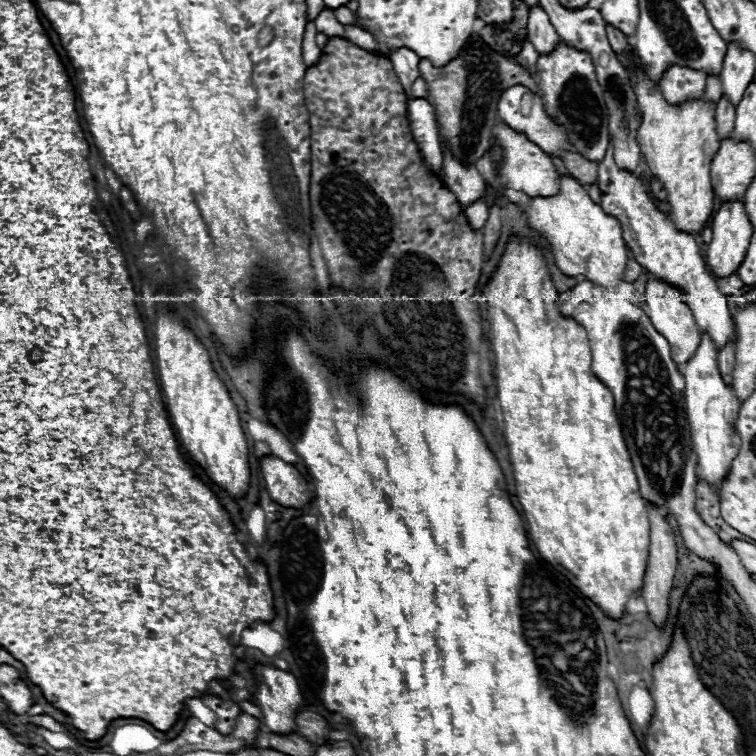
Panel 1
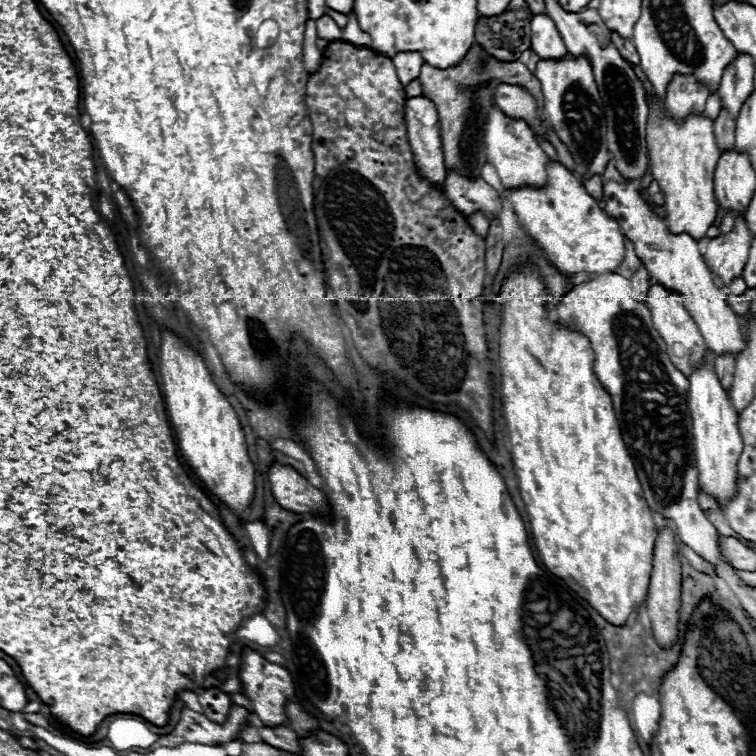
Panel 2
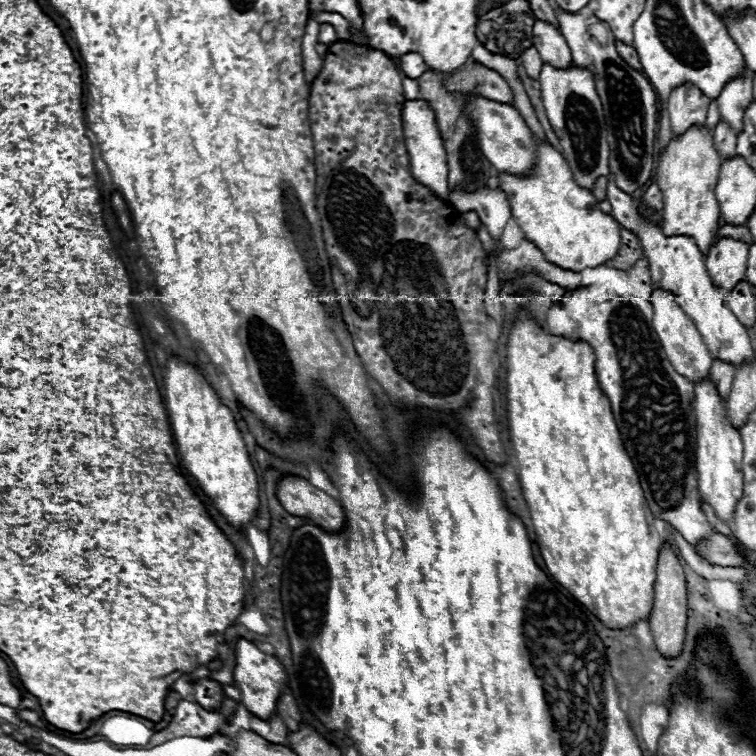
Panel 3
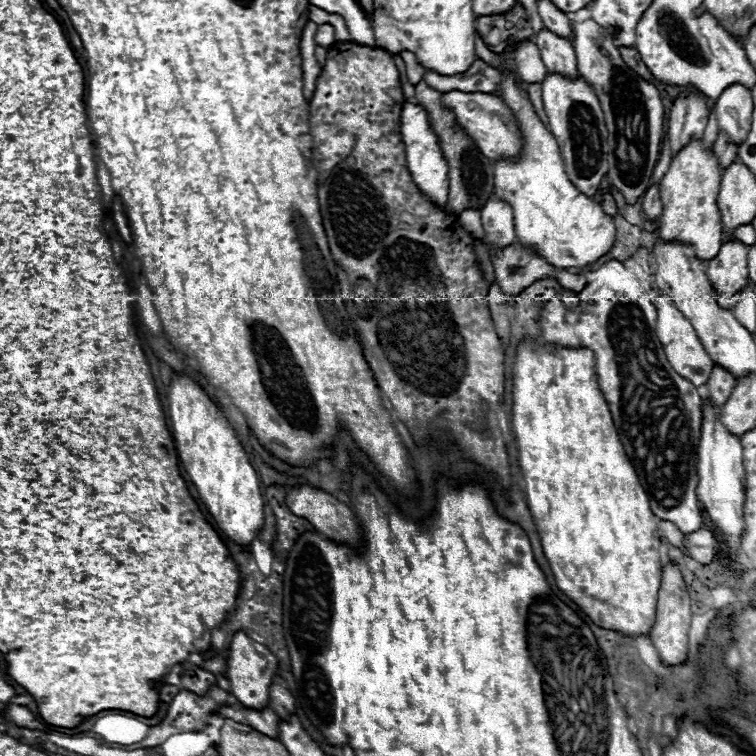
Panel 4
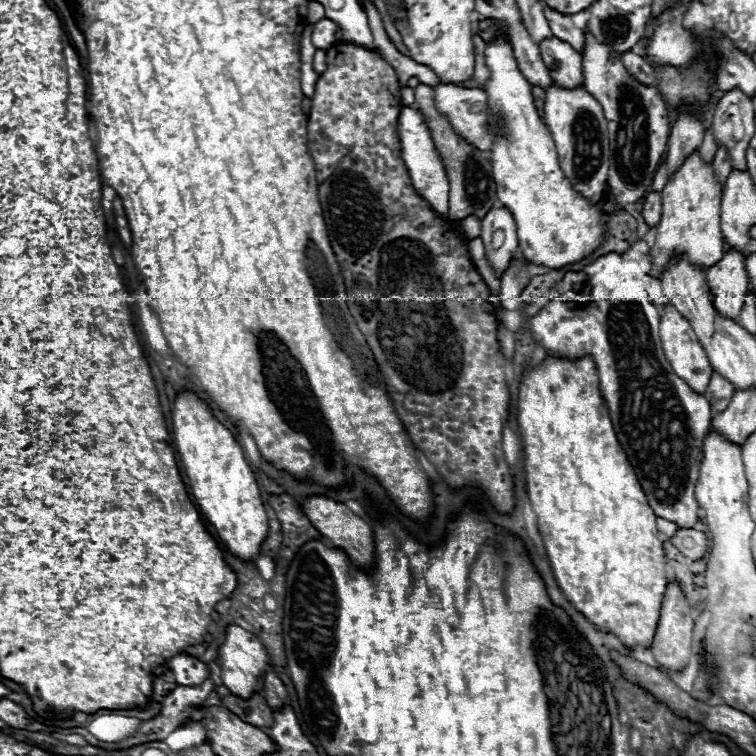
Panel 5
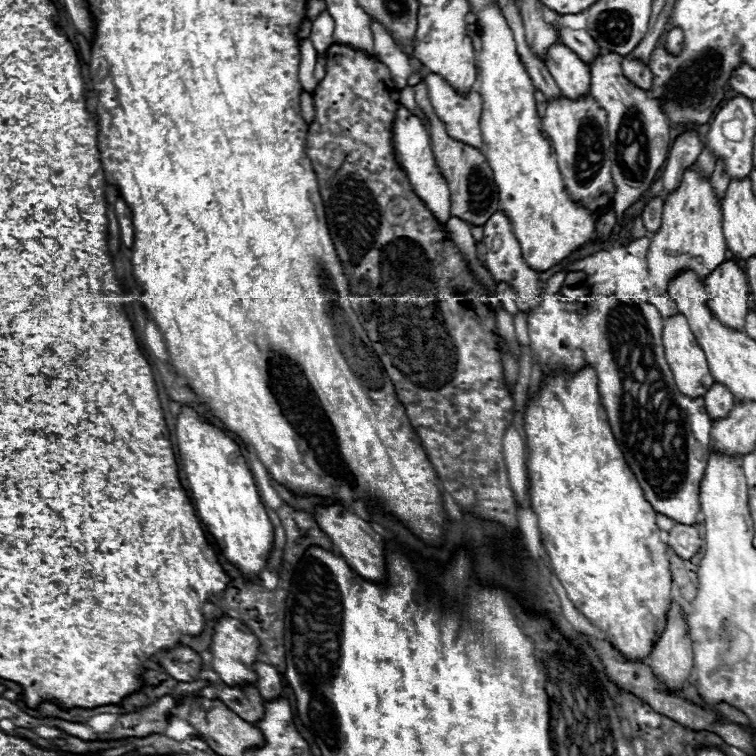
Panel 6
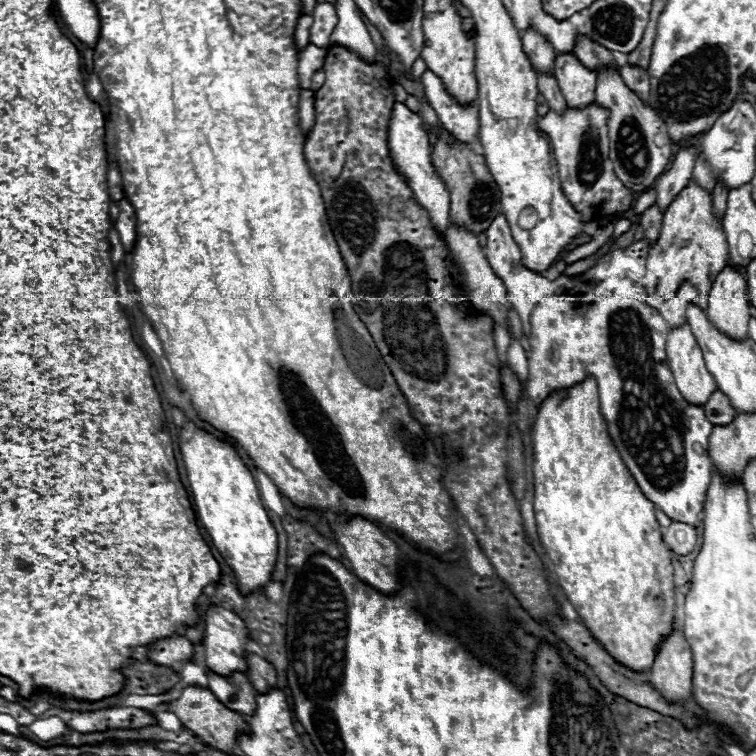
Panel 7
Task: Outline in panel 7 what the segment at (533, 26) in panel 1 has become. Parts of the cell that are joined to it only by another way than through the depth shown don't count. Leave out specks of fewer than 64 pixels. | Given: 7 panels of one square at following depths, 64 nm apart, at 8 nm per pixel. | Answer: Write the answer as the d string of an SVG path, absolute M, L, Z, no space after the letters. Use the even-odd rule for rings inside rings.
M558 54L554 78L570 108L584 108L596 100L596 72L582 66L574 54Z

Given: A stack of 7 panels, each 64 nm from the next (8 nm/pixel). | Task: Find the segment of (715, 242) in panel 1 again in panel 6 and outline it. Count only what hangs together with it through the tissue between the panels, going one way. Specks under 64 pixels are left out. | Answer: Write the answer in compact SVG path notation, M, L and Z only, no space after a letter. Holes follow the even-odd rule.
M726 260L706 280L710 312L728 328L744 330L750 306L746 272L738 262Z

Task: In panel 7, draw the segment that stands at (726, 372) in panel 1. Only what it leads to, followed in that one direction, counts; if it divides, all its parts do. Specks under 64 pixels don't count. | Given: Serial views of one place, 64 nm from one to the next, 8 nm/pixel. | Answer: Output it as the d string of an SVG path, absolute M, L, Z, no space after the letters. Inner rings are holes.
M716 390L716 392L712 394L712 398L706 402L704 412L706 412L706 418L708 418L714 426L726 426L726 424L730 424L730 422L734 420L734 416L736 416L736 412L734 412L734 408L730 406L728 398L726 398L720 390Z

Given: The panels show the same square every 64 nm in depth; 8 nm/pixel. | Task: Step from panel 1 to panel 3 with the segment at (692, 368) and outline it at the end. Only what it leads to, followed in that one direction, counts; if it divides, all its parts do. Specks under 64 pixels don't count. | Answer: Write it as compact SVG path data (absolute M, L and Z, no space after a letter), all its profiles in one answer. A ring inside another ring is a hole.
M710 378L696 382L696 470L698 470L698 492L700 498L712 506L714 514L730 524L736 504L744 492L742 478L742 438L740 432L728 422L724 400L720 400Z

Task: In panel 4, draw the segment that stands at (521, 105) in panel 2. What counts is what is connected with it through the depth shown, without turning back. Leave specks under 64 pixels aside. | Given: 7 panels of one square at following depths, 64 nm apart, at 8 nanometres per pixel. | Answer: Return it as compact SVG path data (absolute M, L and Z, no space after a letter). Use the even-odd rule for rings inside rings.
M480 58L474 60L470 70L460 74L460 76L440 76L432 70L426 70L422 80L440 92L464 90L464 92L486 92L486 94L490 94L496 90L500 76L492 66L482 66L482 64L486 64L486 62Z

